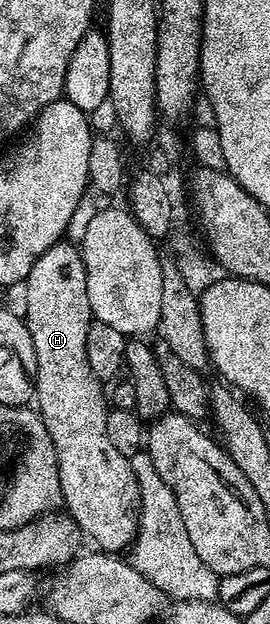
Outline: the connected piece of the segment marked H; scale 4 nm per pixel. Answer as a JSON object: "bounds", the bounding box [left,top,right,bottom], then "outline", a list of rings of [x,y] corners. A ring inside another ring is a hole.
{"bounds":[22,242,139,554],"outline":[[[69,242],[50,246],[50,250],[46,250],[46,254],[42,254],[38,262],[34,262],[28,279],[23,281],[23,288],[22,319],[28,325],[28,333],[34,342],[36,359],[34,404],[50,434],[50,442],[54,442],[58,458],[58,478],[62,482],[64,495],[63,507],[80,527],[81,533],[96,543],[93,545],[97,549],[109,554],[123,553],[135,540],[139,526],[139,486],[131,459],[118,454],[114,442],[110,442],[110,405],[104,401],[105,385],[94,374],[94,370],[90,370],[90,362],[86,362],[86,334],[90,331],[94,317],[90,310],[90,294],[86,294],[86,266],[79,247]]]}

